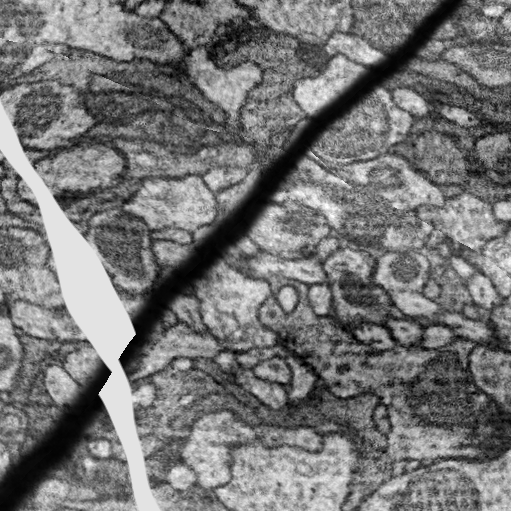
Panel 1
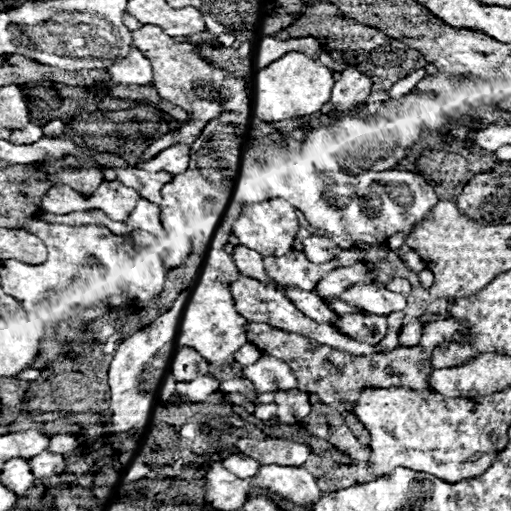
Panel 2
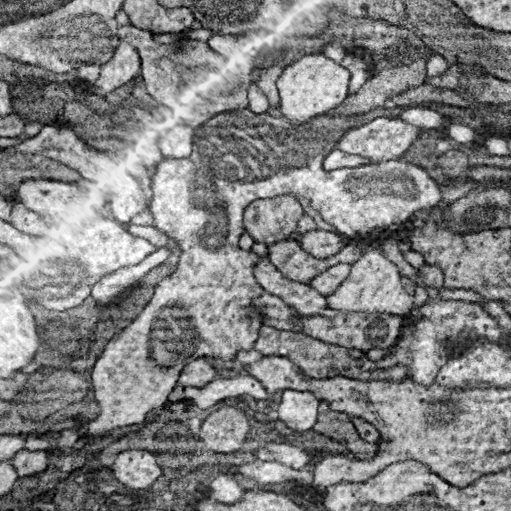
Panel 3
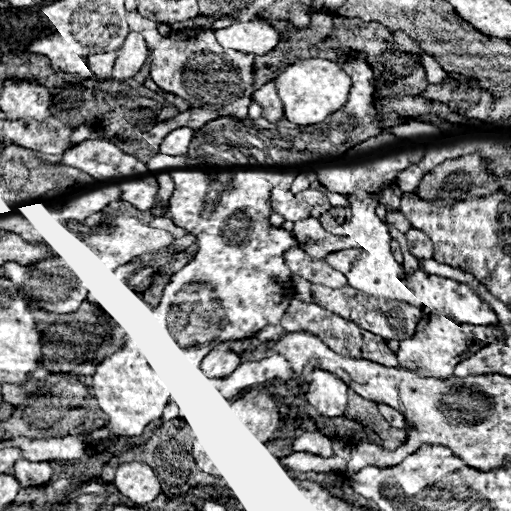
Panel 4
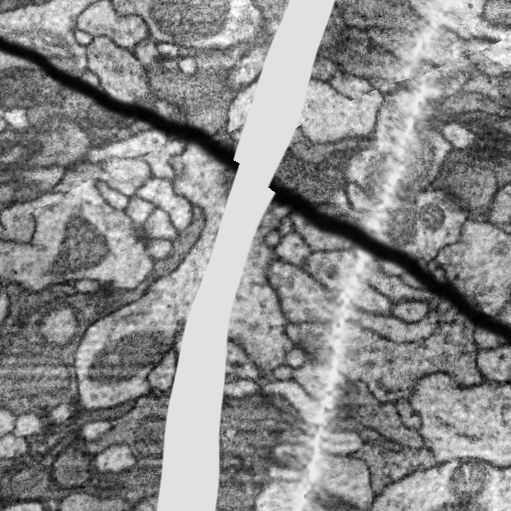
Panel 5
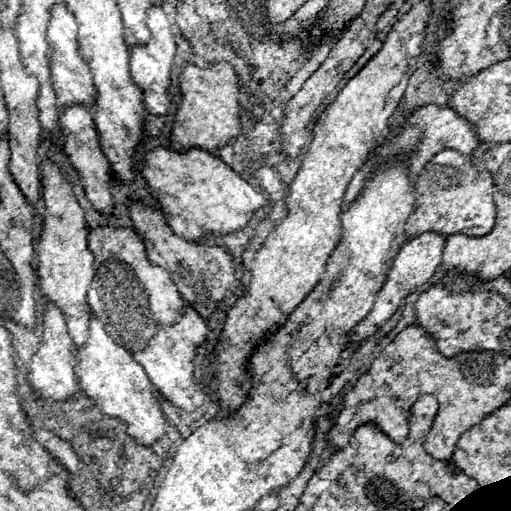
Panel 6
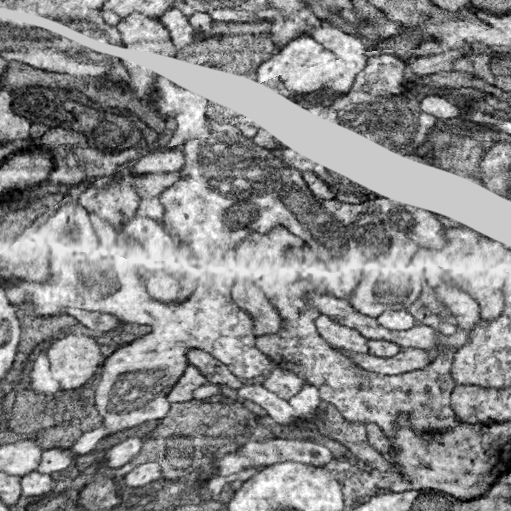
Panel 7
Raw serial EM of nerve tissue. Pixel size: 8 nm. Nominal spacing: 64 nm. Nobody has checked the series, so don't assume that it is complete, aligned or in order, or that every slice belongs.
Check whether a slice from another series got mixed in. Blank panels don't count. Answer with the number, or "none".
6

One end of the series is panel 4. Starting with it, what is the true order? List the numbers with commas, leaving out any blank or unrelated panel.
4, 3, 2, 5, 7, 1

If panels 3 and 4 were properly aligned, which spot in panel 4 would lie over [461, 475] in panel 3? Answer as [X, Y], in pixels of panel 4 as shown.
[487, 463]

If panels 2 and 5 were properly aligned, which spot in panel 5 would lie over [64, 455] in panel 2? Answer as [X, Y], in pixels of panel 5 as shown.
[27, 439]

